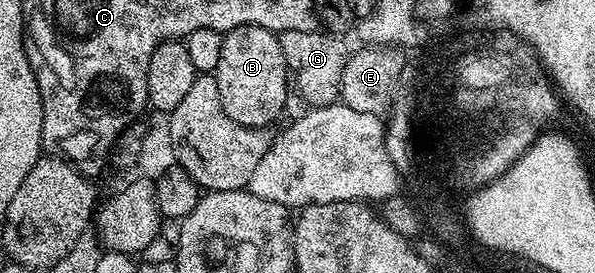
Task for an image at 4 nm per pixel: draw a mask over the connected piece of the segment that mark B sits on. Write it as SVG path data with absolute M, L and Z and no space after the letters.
M257 25L234 27L226 32L213 74L221 105L237 125L267 129L275 118L283 115L289 72L276 32Z

